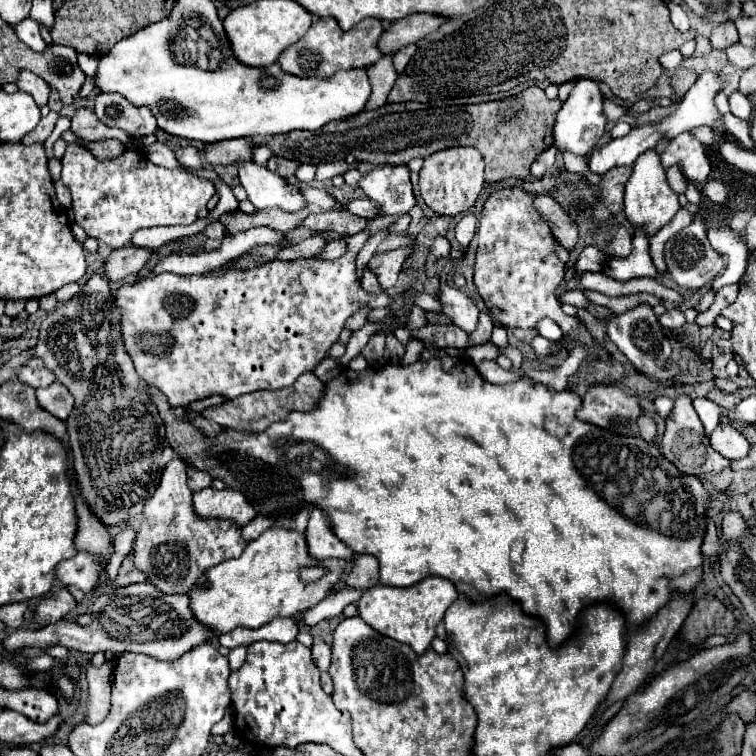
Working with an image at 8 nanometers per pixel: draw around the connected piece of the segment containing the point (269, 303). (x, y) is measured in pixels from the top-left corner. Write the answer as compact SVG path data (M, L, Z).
M366 230L350 236L348 252L332 262L316 258L294 262L272 260L248 270L218 268L198 276L158 274L134 284L124 284L114 298L122 308L122 338L138 376L148 386L156 386L168 398L170 406L190 406L210 396L232 400L256 390L292 386L300 374L314 370L318 362L322 362L328 348L338 340L346 320L358 308L386 308L386 304L406 300L406 294L394 298L386 292L368 294L362 290L356 276L356 254L366 240Z

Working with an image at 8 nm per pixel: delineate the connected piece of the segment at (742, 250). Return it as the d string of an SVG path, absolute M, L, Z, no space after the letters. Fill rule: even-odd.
M724 222L718 228L708 230L708 240L718 254L724 254L728 258L726 270L712 282L712 288L718 290L728 284L739 284L740 278L744 276L746 260L750 254L748 246L744 242L744 234Z

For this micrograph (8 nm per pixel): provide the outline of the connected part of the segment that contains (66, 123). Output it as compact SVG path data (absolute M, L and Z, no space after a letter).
M60 116L60 120L58 120L58 124L56 124L56 128L54 128L54 134L44 142L44 146L46 146L46 154L48 154L48 158L52 158L52 144L60 138L60 132L64 132L64 130L68 130L70 128L70 118L68 116Z

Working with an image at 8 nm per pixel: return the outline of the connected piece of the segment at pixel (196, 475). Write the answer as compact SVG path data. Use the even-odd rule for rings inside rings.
M188 468L188 486L192 492L198 492L198 490L204 490L204 488L210 488L212 486L212 478L206 474L206 472L200 472L196 468Z

